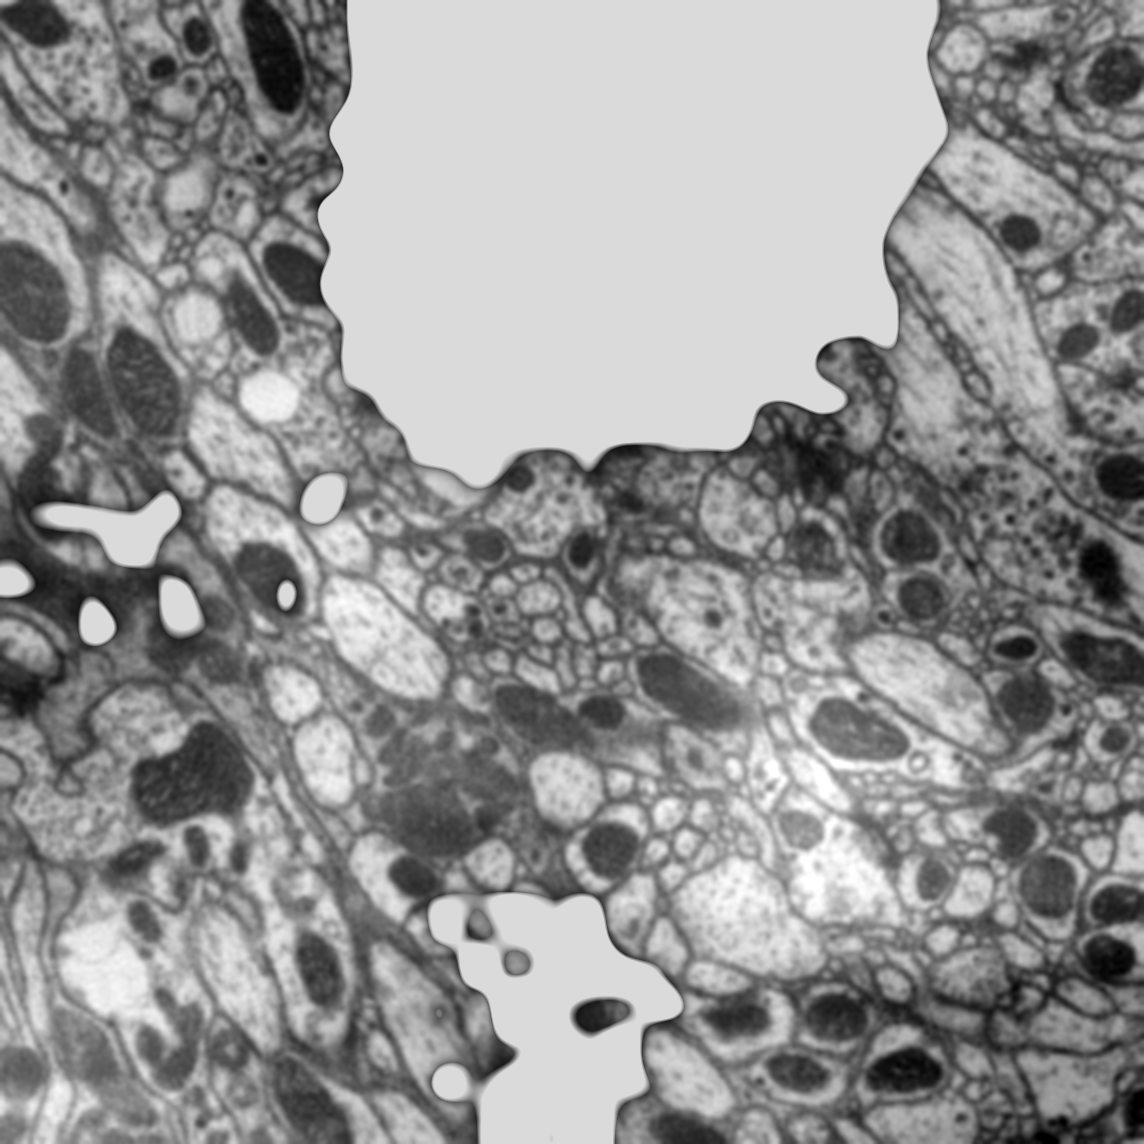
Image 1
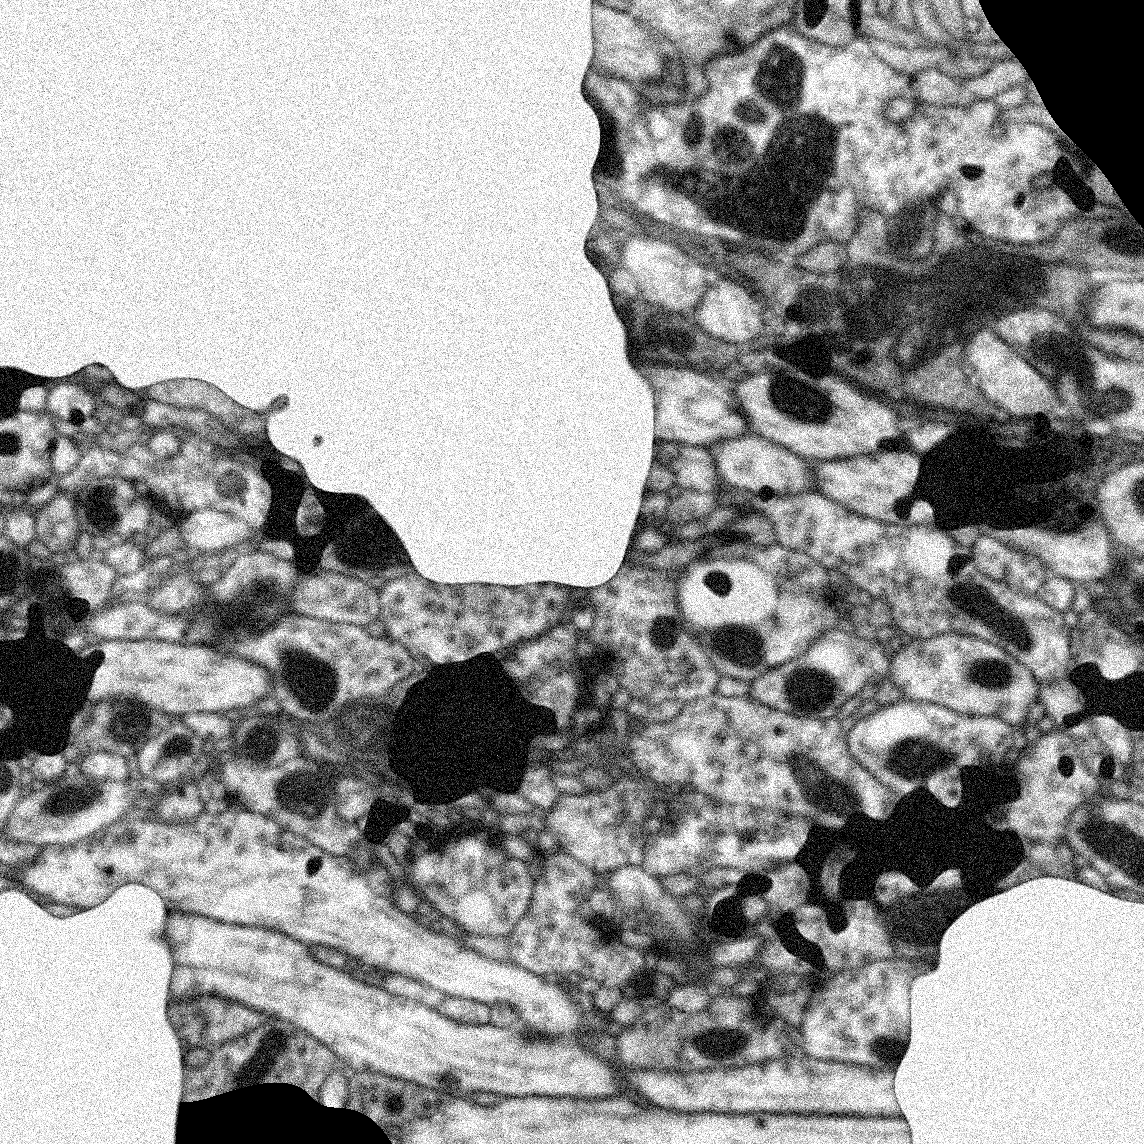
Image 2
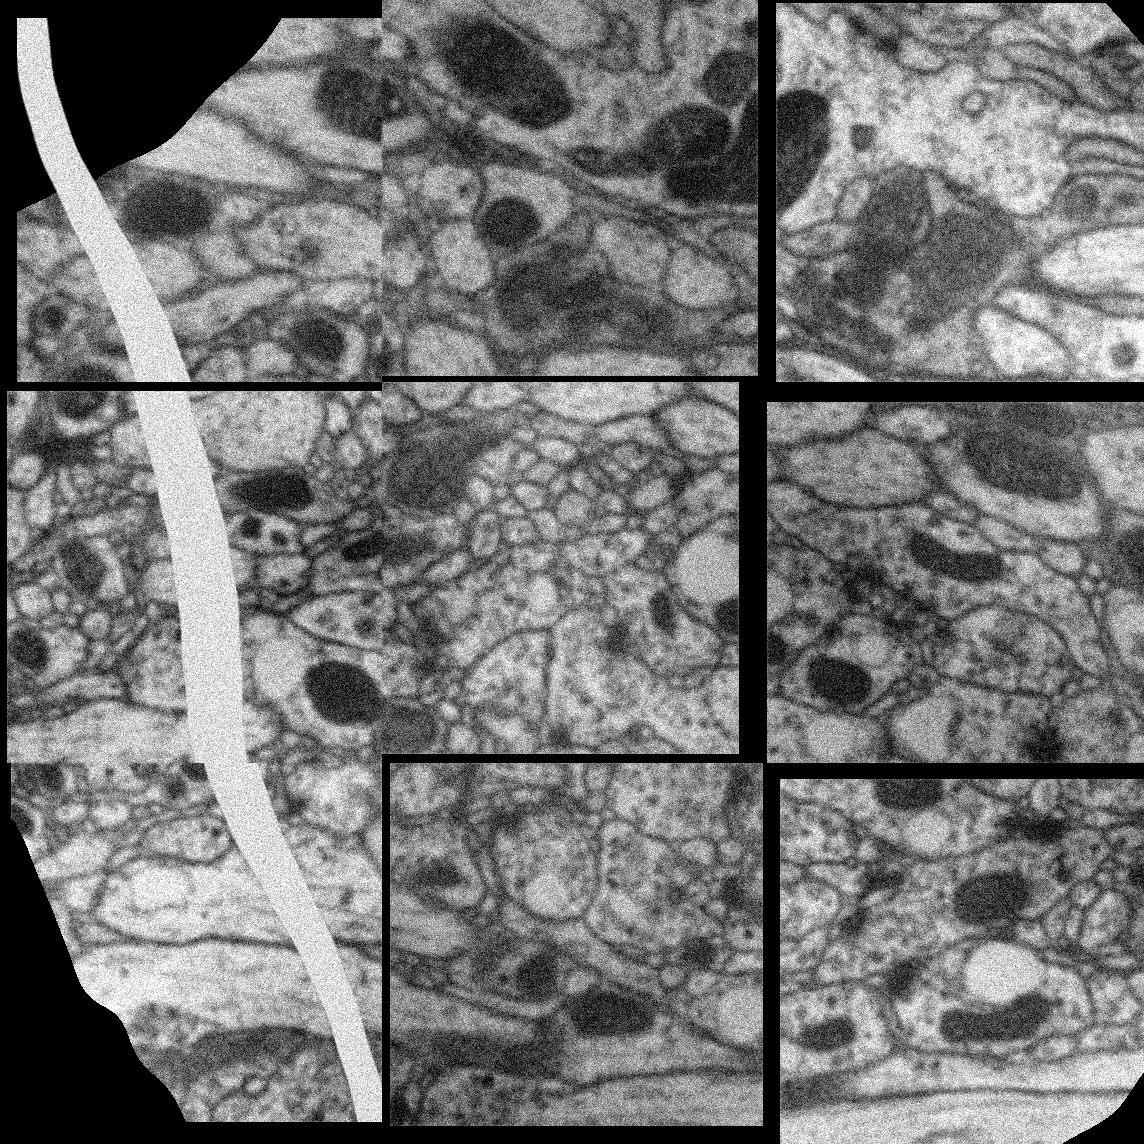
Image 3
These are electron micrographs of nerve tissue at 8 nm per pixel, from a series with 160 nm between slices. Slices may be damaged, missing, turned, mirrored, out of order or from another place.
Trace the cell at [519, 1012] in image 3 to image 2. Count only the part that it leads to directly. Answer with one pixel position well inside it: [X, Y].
[471, 1013]

